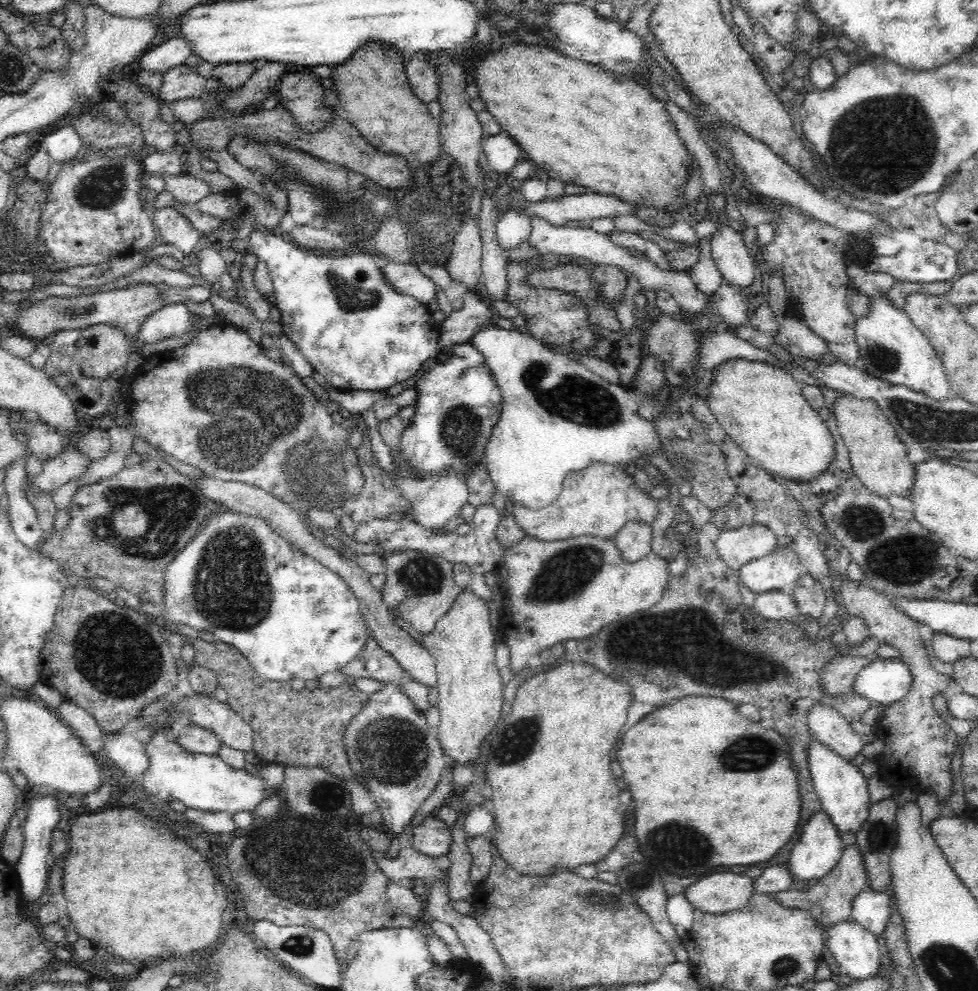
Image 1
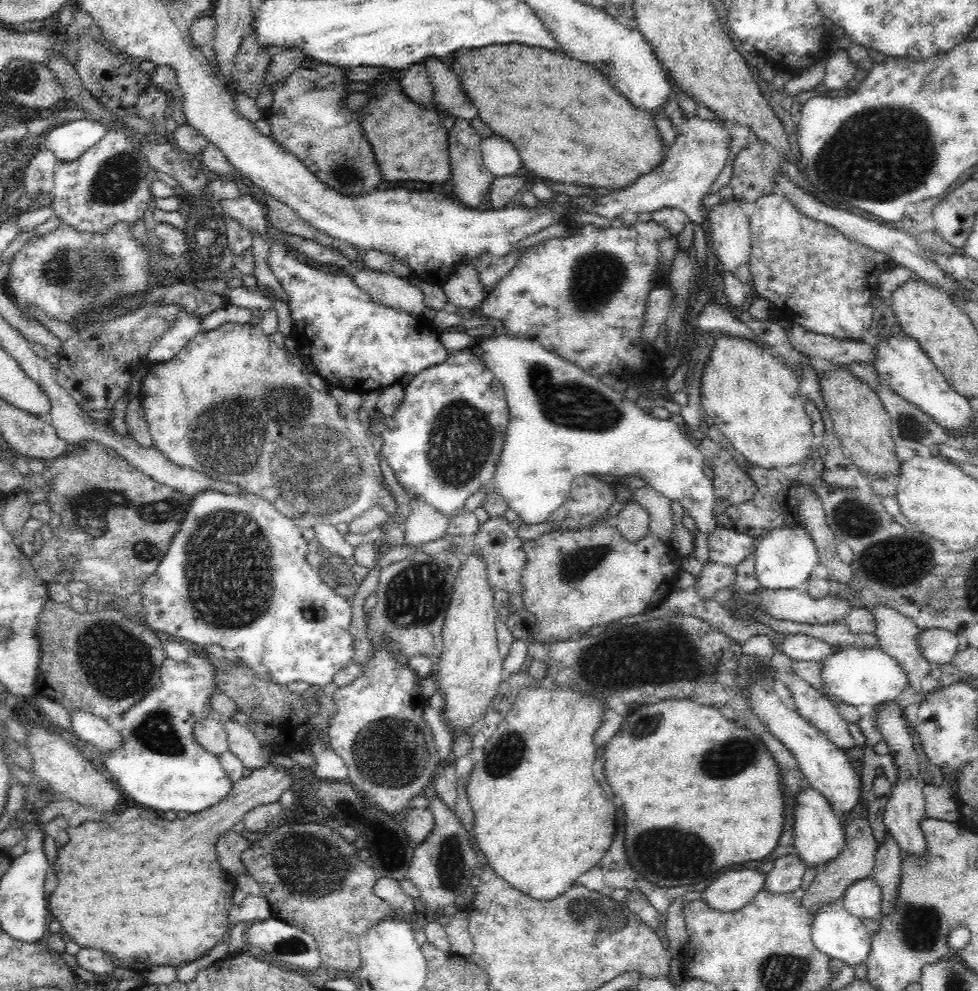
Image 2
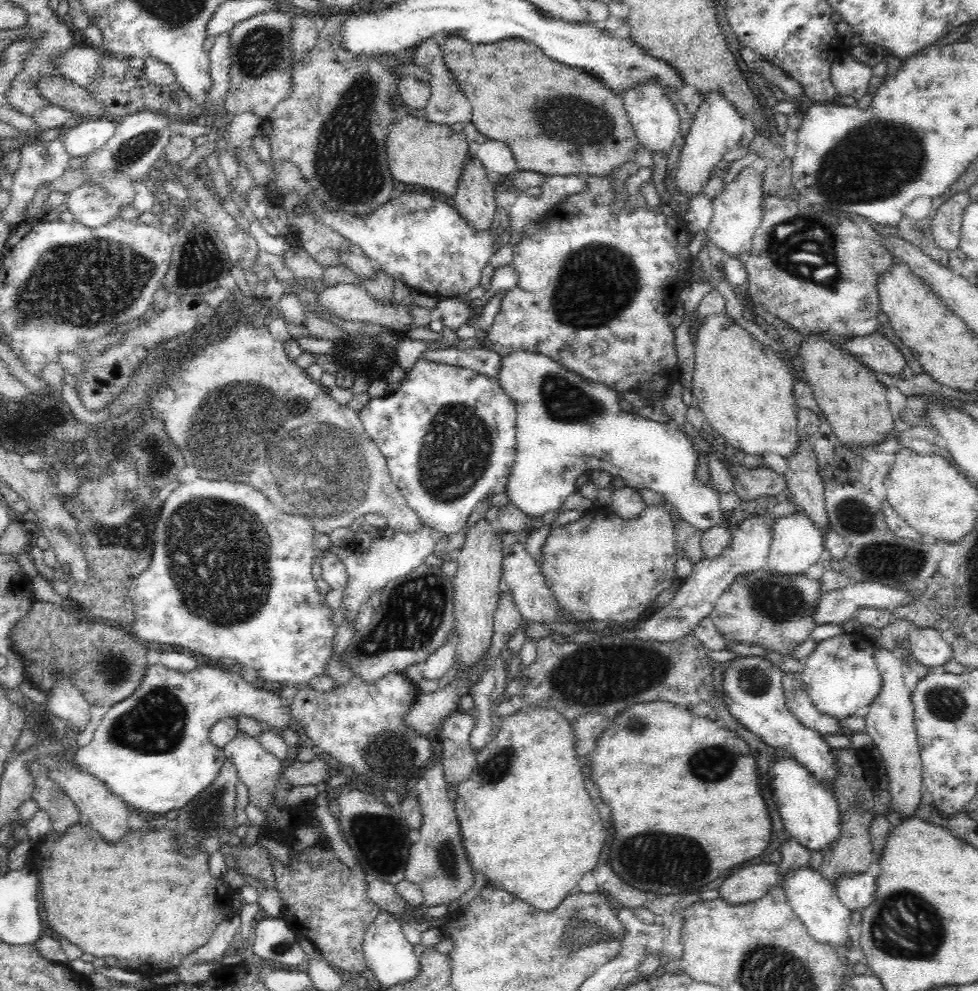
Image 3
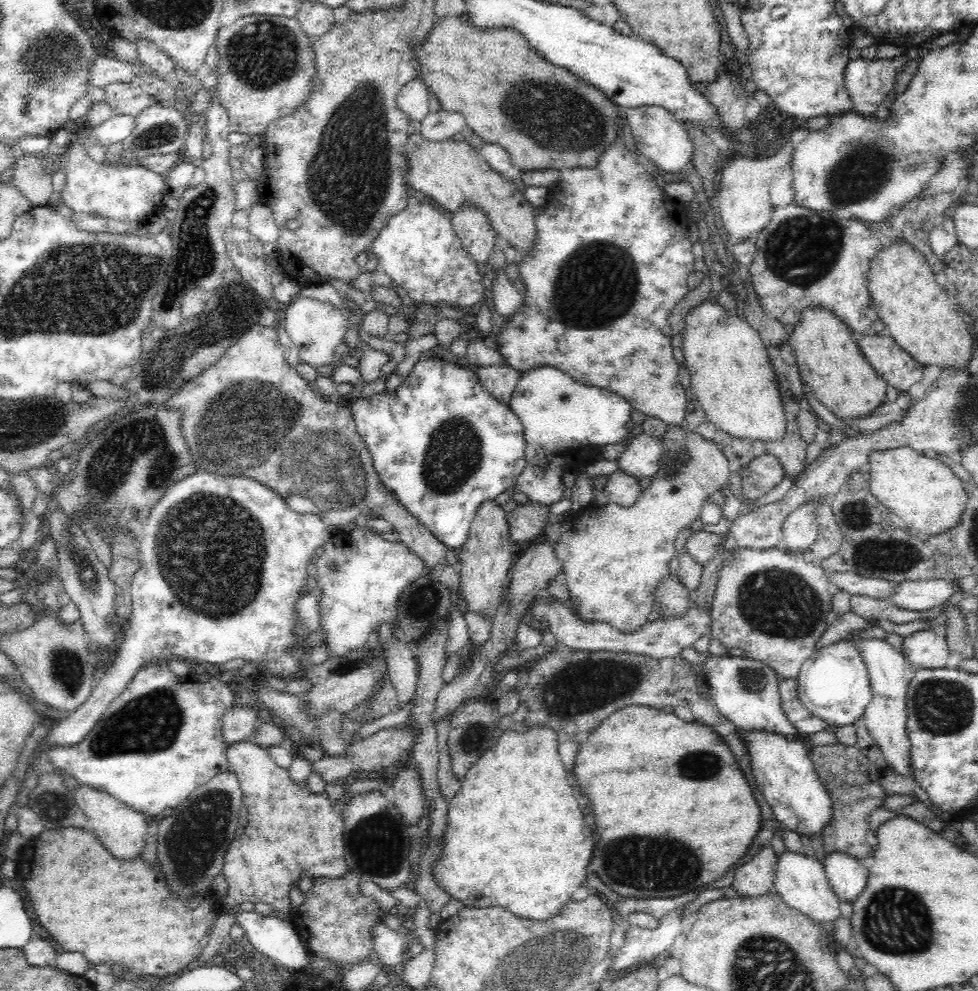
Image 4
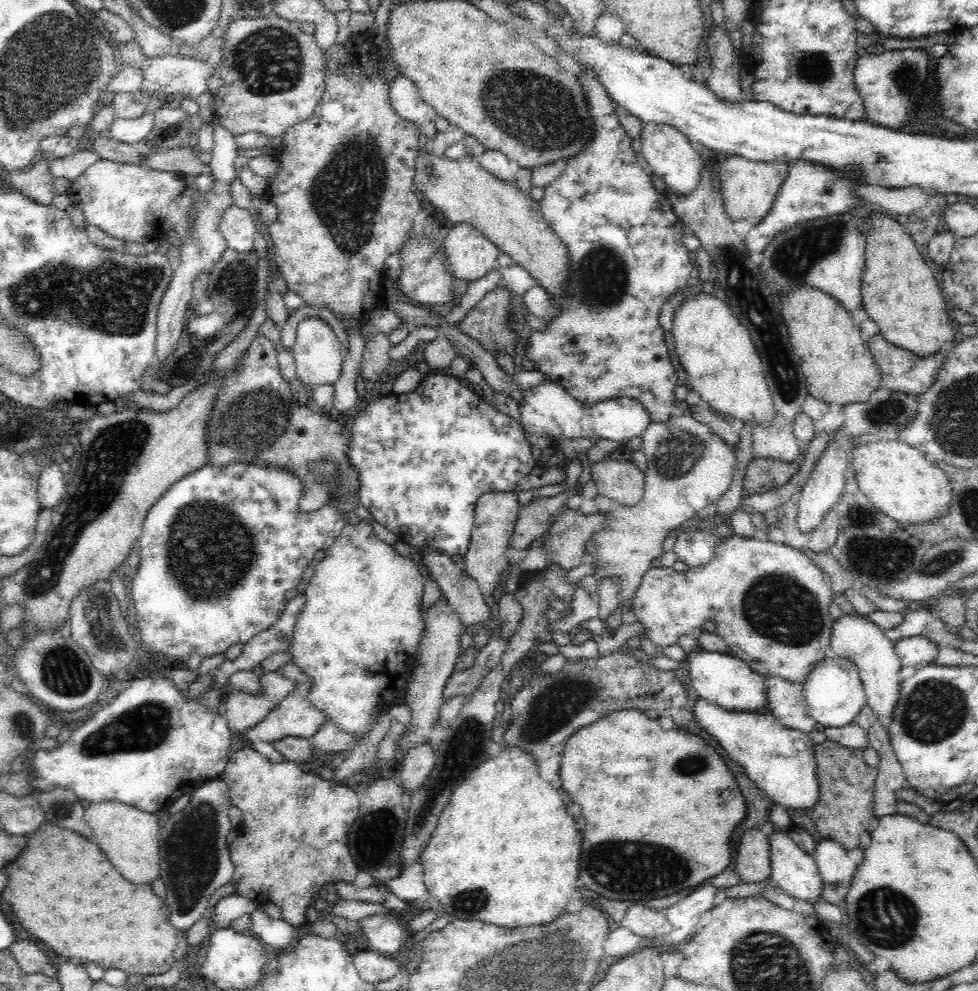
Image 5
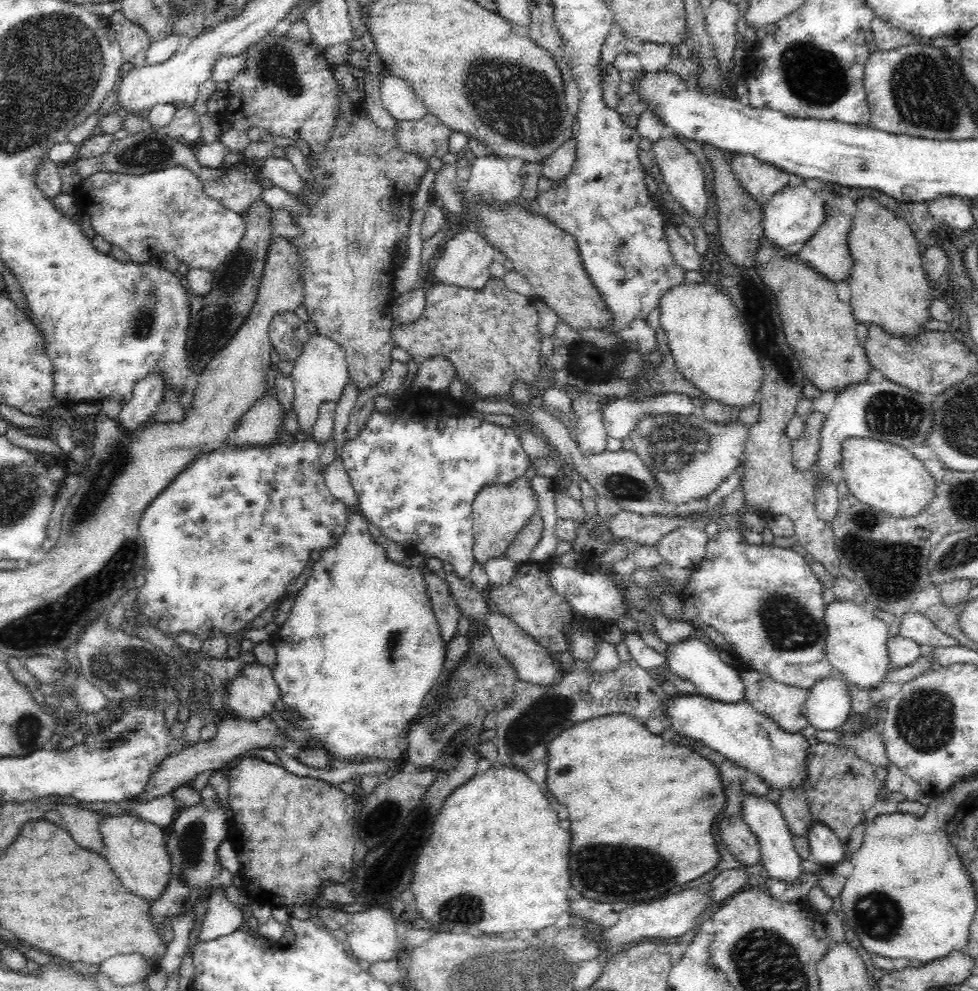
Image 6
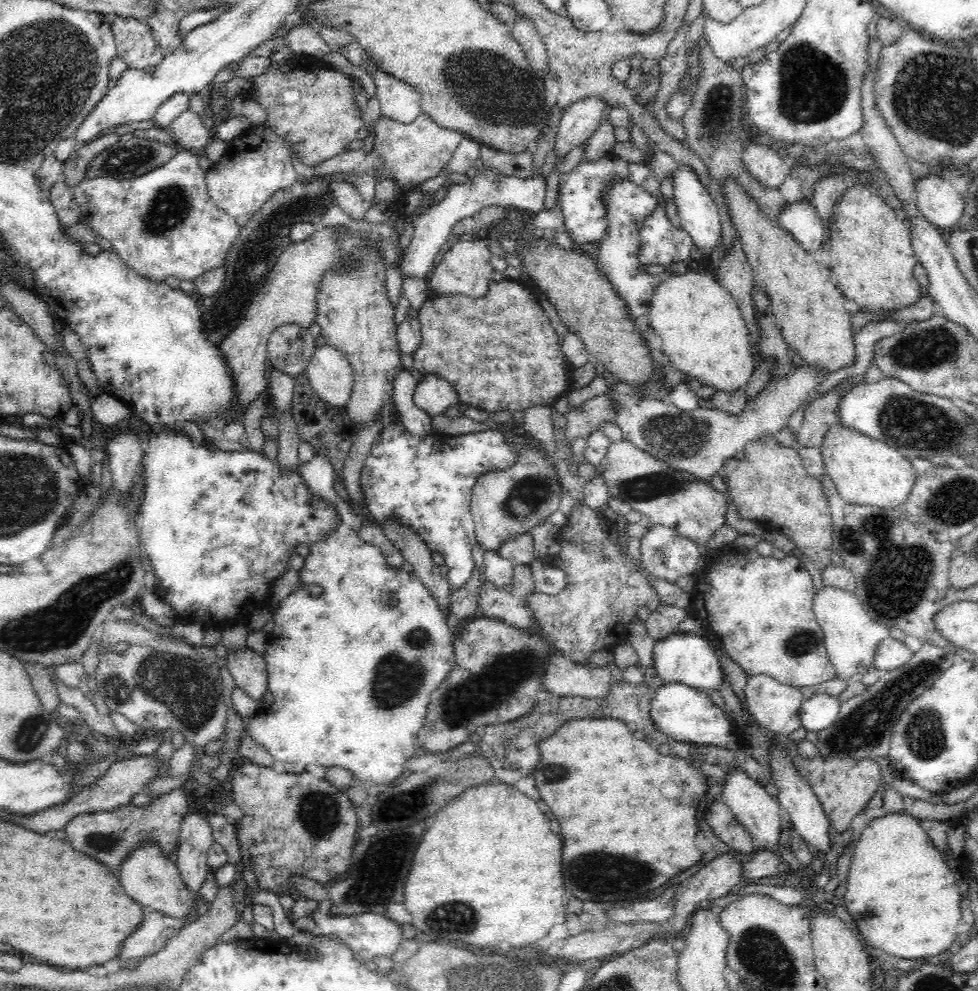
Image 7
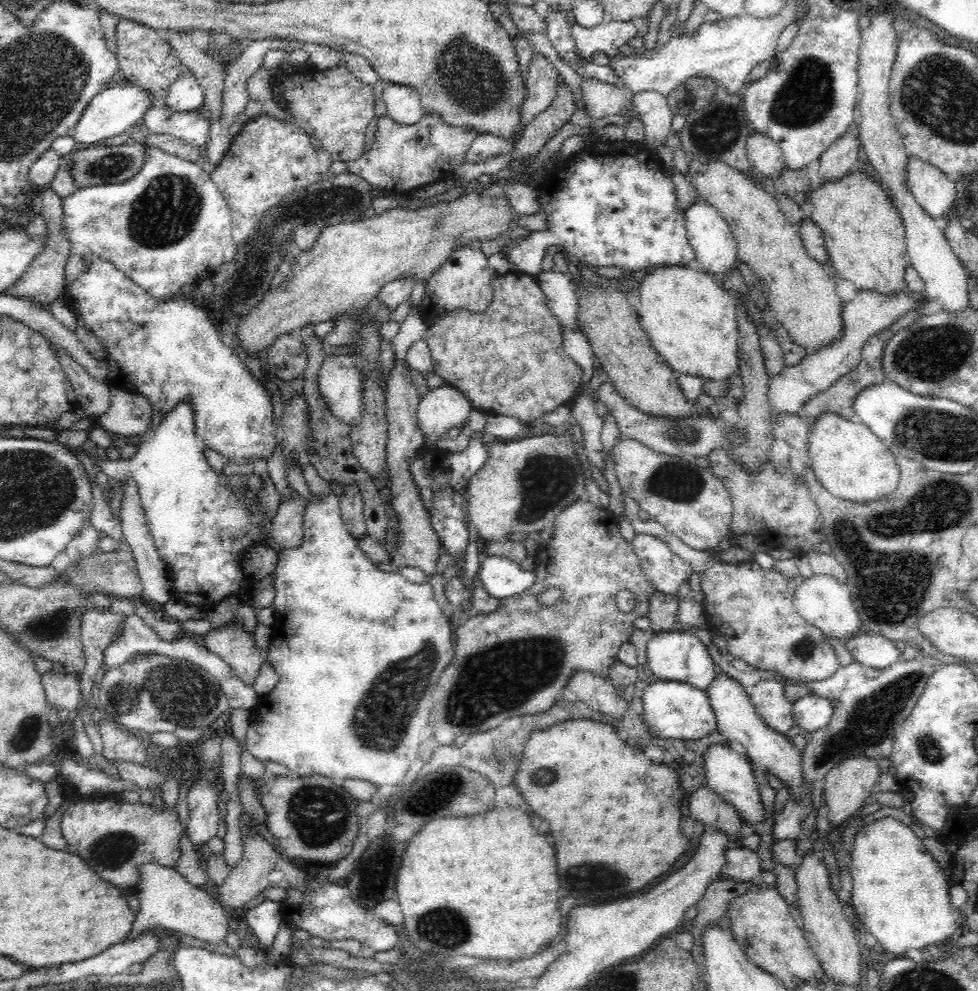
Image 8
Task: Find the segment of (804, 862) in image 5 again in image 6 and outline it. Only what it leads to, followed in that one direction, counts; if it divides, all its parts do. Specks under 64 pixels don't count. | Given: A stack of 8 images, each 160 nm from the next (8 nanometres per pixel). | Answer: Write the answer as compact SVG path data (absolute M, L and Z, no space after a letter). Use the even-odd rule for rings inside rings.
M756 795L746 796L740 807L742 807L740 819L750 827L756 837L756 841L758 841L760 860L767 870L767 874L770 877L785 880L785 882L796 880L802 874L802 870L800 870L800 862L802 860L800 860L800 856L798 856L794 844L792 844L794 836L788 830L787 822L780 807L766 797Z

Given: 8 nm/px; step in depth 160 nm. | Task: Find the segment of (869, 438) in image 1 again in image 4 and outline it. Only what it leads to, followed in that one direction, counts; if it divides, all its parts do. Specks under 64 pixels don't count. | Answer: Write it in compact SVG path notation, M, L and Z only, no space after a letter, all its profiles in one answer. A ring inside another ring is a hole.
M815 304L804 308L801 320L789 328L789 343L803 384L814 390L822 404L841 420L870 414L886 396L888 384L864 358L857 337L844 321Z

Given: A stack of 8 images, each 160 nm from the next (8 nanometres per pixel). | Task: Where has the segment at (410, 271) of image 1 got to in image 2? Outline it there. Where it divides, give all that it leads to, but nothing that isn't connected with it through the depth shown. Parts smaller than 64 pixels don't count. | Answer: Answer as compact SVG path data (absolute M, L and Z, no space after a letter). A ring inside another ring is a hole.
M365 269L356 272L356 280L360 280L356 286L362 289L374 303L396 308L398 311L410 312L412 316L422 315L424 312L422 291L410 281L406 281L406 278Z

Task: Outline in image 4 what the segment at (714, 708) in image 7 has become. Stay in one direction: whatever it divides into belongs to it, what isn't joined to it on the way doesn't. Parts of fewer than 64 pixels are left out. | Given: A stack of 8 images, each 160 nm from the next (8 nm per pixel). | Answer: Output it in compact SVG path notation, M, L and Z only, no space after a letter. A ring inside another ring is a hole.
M737 727L736 735L740 736L748 751L756 790L762 792L762 798L772 807L776 820L785 828L808 837L822 831L830 820L832 802L815 771L809 755L812 746L805 742L806 737L800 733L785 736L777 732L756 731L755 728L748 731Z

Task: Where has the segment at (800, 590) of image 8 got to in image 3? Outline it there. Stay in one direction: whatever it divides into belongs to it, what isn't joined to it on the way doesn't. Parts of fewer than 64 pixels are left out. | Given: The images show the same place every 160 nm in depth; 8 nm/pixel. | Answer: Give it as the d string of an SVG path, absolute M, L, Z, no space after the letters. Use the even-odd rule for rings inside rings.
M875 647L878 672L882 677L880 692L869 704L869 712L865 716L866 732L873 745L880 751L881 759L886 766L889 780L889 792L892 796L892 809L902 812L905 818L916 810L924 791L922 784L922 763L919 755L919 744L914 724L914 709L910 690L904 685L904 662L894 656L894 652Z

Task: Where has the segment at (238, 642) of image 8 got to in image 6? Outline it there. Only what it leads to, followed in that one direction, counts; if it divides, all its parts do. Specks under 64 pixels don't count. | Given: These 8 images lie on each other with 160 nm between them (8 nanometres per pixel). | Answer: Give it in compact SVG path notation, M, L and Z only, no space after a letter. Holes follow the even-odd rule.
M244 663L226 689L228 702L225 713L235 713L237 718L252 721L270 714L272 702L279 698L278 686L272 669L261 663Z

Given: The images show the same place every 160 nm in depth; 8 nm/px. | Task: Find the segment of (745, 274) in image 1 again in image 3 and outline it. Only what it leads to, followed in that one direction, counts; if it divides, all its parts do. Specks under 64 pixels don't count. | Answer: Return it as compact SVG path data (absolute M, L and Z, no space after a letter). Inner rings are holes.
M750 165L746 166L736 176L733 182L723 186L720 194L713 198L713 217L709 224L707 235L724 250L726 256L739 256L746 250L751 250L753 234L760 226L764 210L761 202L763 194L764 174L756 172Z

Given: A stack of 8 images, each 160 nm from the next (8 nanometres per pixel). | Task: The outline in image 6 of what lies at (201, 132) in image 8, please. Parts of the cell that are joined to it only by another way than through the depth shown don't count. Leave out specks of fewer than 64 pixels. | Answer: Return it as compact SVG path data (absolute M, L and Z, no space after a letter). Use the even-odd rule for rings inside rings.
M190 107L177 108L172 122L160 129L180 144L195 148L200 143L201 126L196 112Z

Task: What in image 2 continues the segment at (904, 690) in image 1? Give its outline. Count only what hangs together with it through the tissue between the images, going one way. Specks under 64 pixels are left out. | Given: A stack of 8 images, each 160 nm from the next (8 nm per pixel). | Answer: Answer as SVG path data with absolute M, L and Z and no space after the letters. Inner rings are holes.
M833 646L835 650L820 663L820 679L824 687L824 696L838 706L840 703L853 707L871 704L877 707L886 700L895 700L906 688L906 673L897 661L881 648L854 649L852 646Z

